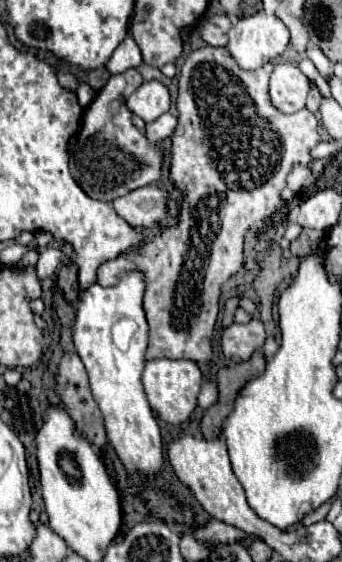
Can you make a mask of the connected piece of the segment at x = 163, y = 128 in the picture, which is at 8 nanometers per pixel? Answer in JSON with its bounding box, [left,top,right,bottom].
[147,112,177,144]

